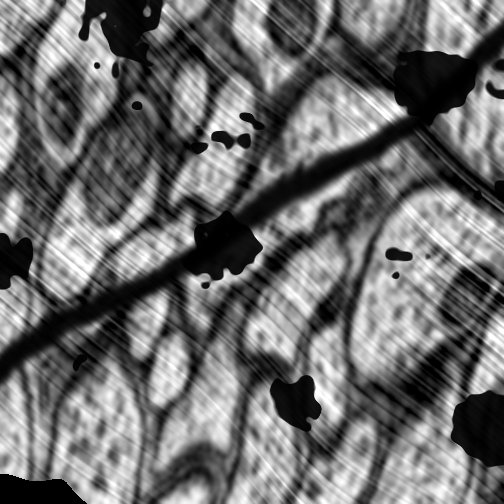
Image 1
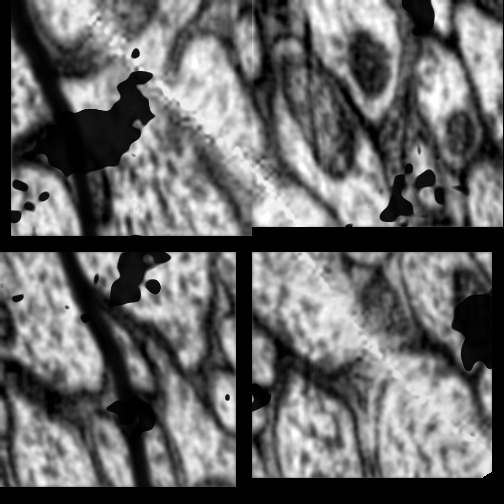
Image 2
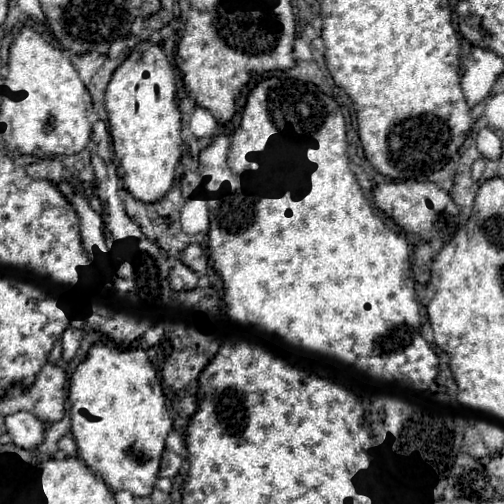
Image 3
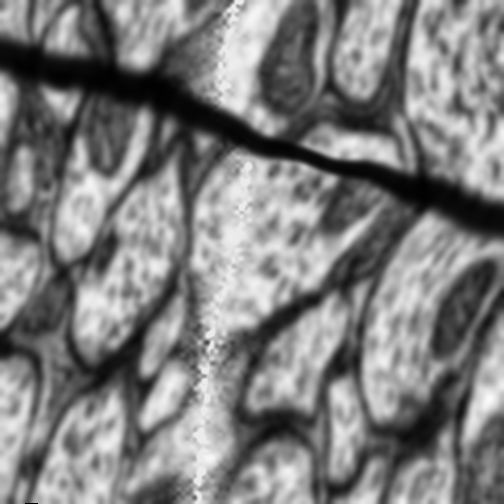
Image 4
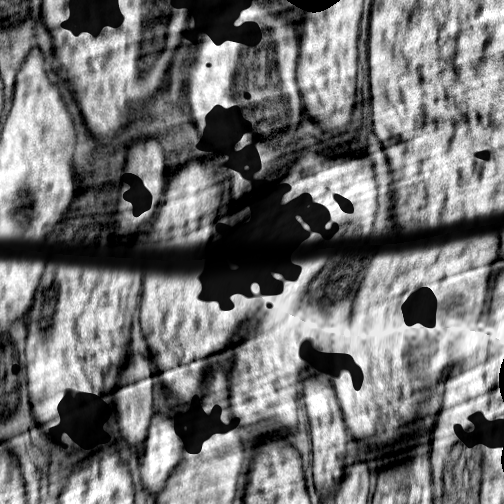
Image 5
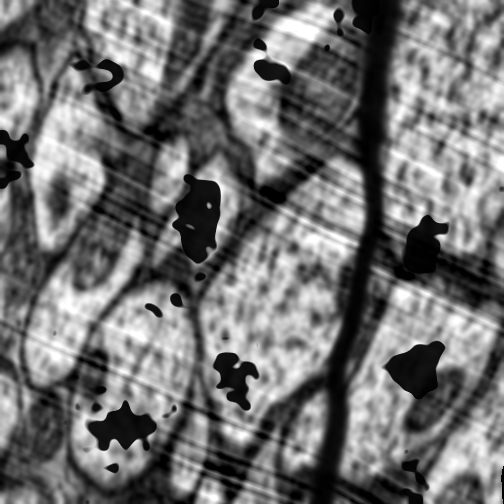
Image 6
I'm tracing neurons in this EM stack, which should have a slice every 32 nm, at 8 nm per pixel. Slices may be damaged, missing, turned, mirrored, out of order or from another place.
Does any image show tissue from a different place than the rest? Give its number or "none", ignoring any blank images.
3

